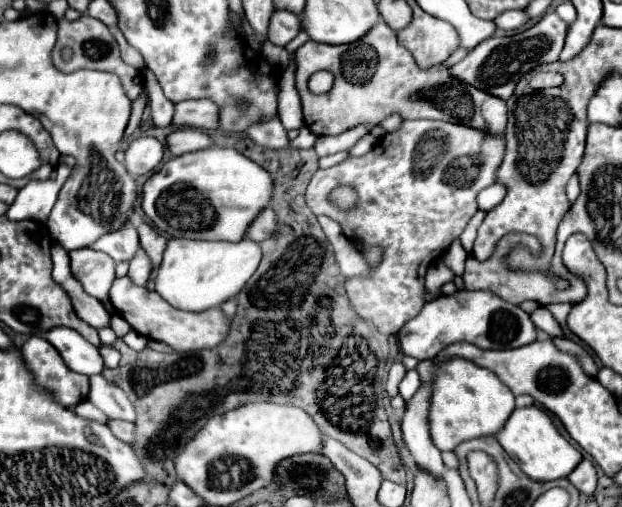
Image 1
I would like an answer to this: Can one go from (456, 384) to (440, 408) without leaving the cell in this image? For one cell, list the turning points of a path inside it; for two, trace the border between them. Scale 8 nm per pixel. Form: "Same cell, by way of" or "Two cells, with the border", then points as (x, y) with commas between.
Same cell, by way of (441, 393)

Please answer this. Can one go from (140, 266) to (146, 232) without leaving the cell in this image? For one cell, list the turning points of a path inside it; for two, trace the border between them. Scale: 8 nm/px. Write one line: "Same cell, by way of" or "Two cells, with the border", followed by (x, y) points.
Two cells, with the border (140, 248), (143, 248), (147, 252), (147, 255), (150, 257), (152, 266), (154, 268)

